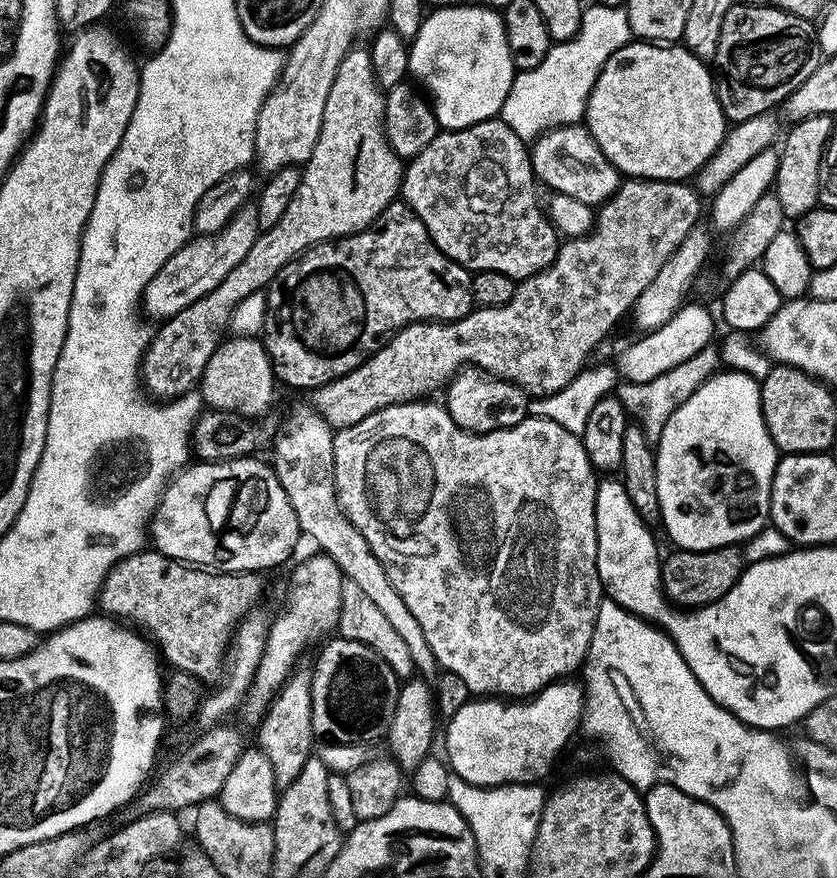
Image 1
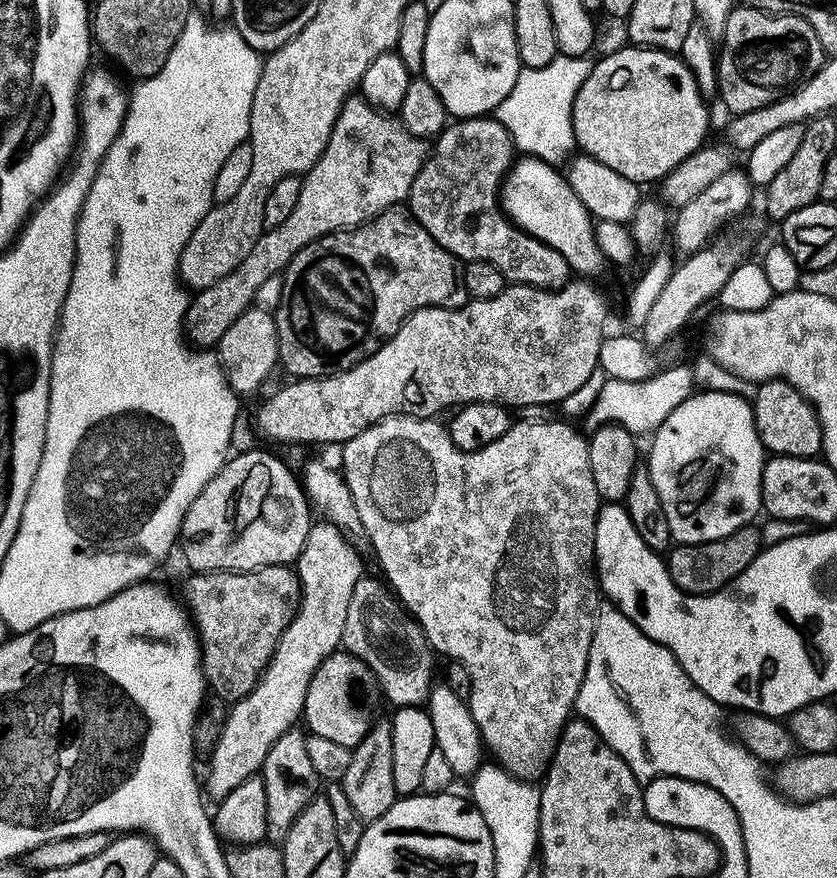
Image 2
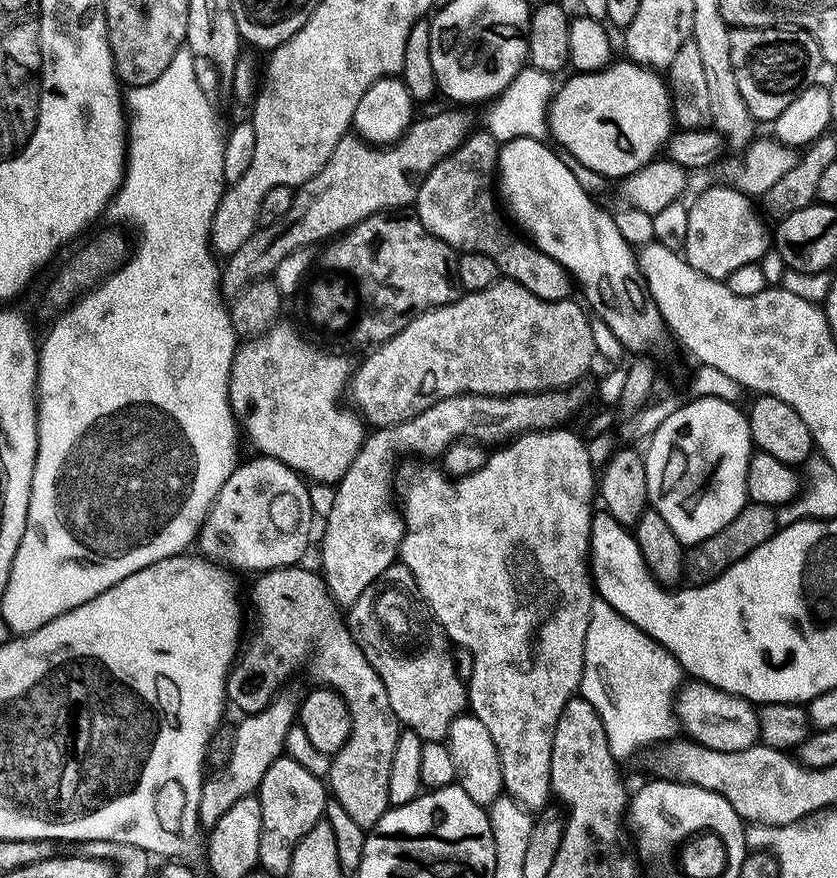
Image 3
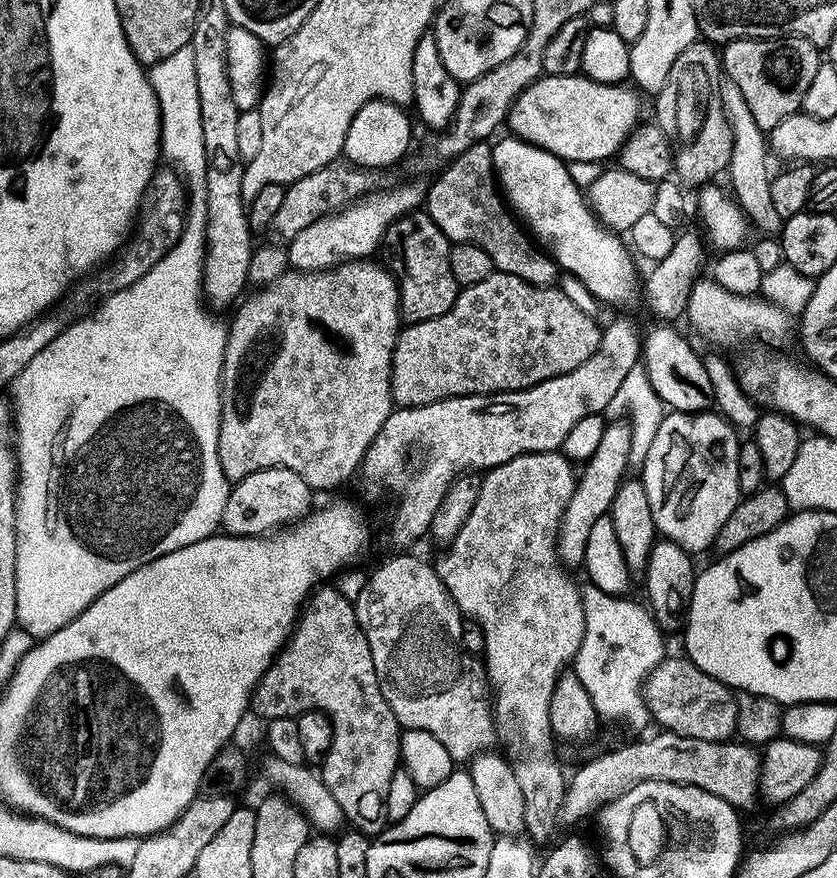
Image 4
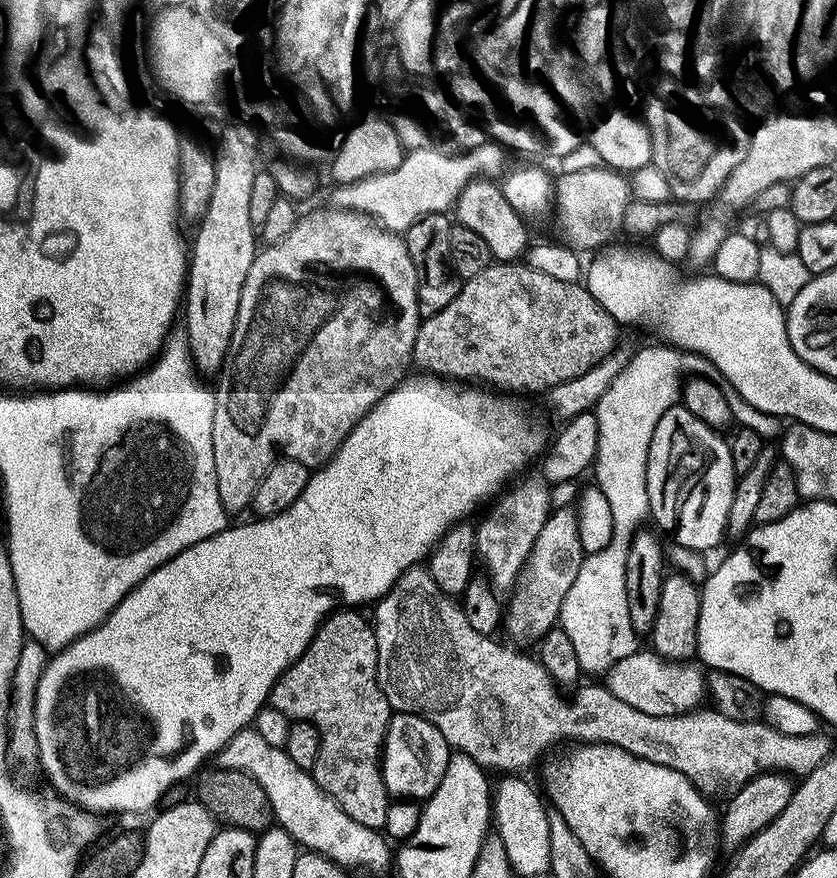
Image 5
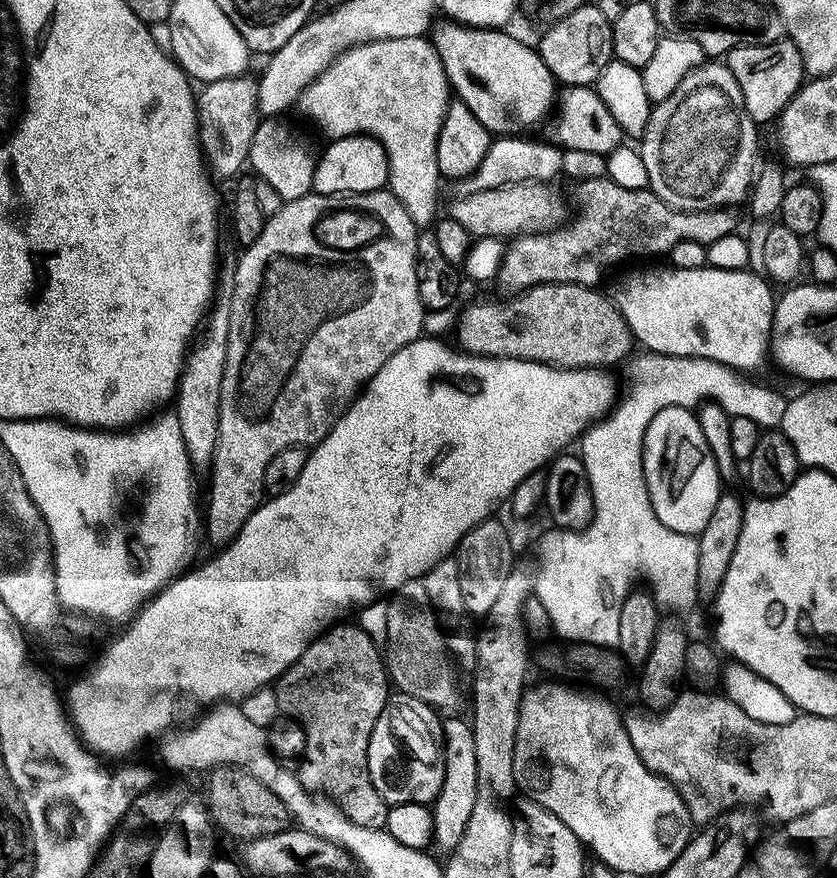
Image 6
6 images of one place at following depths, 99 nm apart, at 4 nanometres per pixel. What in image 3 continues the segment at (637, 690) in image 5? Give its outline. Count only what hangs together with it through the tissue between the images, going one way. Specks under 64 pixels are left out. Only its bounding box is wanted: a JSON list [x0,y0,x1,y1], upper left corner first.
[673,680,760,751]

